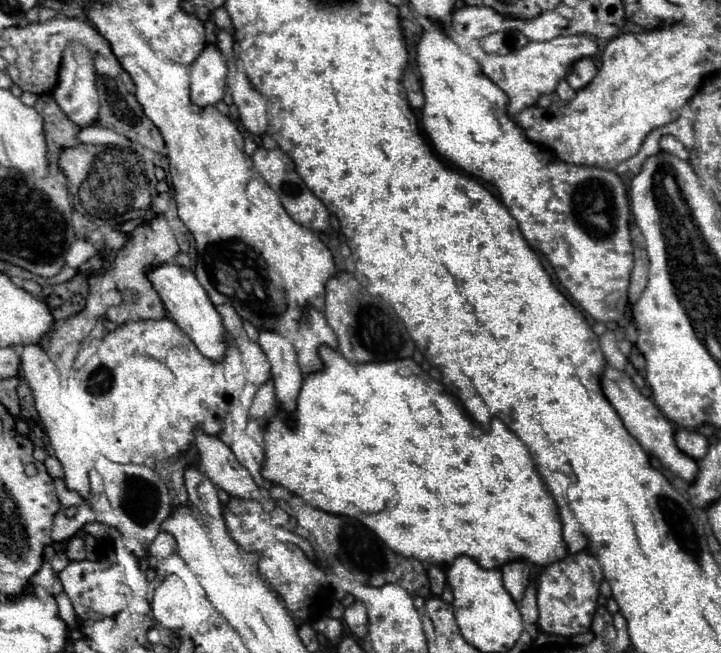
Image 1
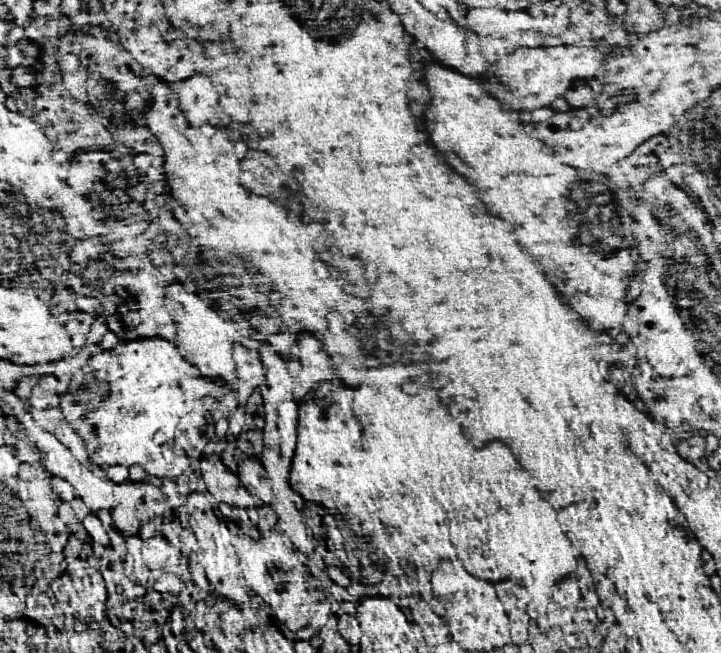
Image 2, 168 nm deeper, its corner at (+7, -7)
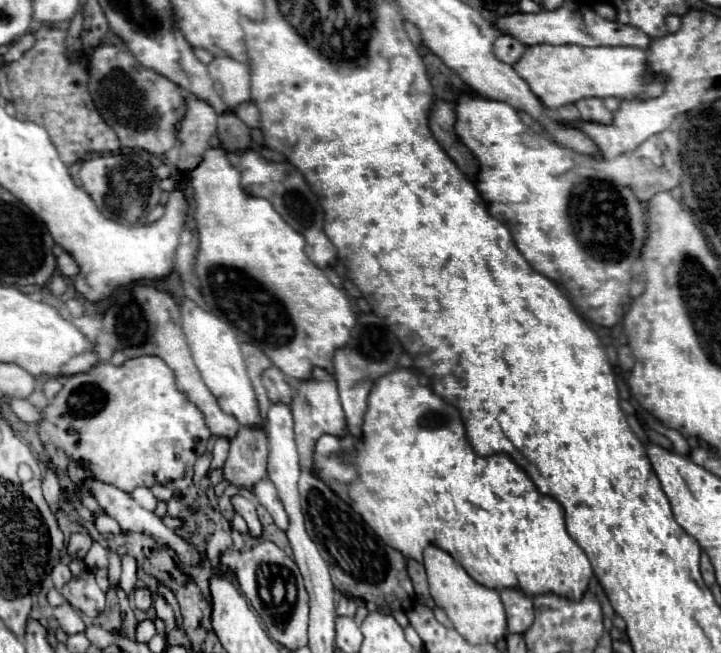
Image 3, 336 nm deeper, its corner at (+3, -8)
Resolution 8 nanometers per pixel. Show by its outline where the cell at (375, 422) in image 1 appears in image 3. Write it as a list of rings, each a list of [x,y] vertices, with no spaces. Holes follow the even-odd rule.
[[[397,368],[385,376],[381,376],[367,398],[367,412],[363,416],[363,438],[347,434],[347,436],[333,436],[333,434],[323,434],[319,436],[319,440],[315,442],[315,464],[313,464],[313,472],[317,474],[319,480],[323,480],[341,500],[345,500],[373,530],[375,534],[389,544],[391,548],[399,550],[405,558],[413,558],[417,562],[423,562],[423,550],[431,544],[435,544],[437,548],[449,552],[465,570],[467,574],[493,590],[501,590],[501,588],[519,588],[525,594],[545,594],[545,592],[557,592],[561,596],[573,596],[573,600],[577,600],[577,596],[583,596],[583,592],[587,590],[589,584],[589,576],[591,572],[591,564],[585,556],[585,552],[573,542],[573,538],[567,534],[565,530],[565,516],[563,516],[563,508],[561,504],[557,504],[551,496],[545,496],[537,490],[537,486],[531,482],[531,478],[525,474],[523,468],[519,468],[507,454],[491,454],[487,458],[477,456],[471,448],[471,444],[467,442],[465,436],[465,426],[461,422],[459,410],[451,404],[447,404],[443,398],[439,398],[433,390],[425,388],[419,384],[417,376],[413,374],[413,370],[407,368]]]

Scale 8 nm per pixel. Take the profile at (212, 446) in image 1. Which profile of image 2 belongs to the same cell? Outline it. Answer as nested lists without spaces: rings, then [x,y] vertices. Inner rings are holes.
[[[201,459],[201,475],[207,487],[207,493],[217,503],[227,503],[233,507],[247,507],[251,499],[243,491],[235,473],[231,473],[221,459]]]

